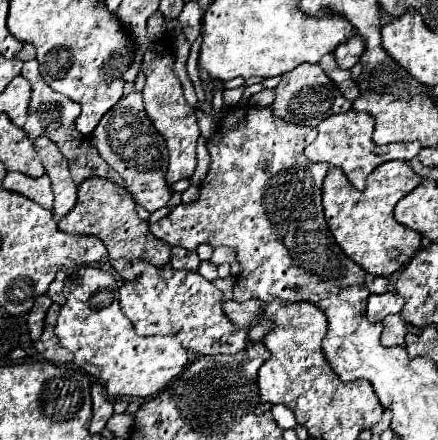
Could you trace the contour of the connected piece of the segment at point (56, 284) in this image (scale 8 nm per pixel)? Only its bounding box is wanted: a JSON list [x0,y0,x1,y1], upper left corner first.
[48,271,66,305]

